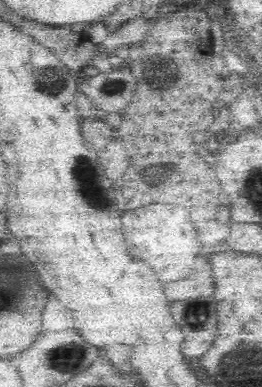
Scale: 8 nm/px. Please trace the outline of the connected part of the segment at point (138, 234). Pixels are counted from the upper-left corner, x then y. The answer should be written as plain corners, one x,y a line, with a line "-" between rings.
148,204
122,214
122,232
130,252
138,252
138,258
146,262
162,282
182,280
190,274
196,256
200,254
200,242
190,222
190,212
174,204

